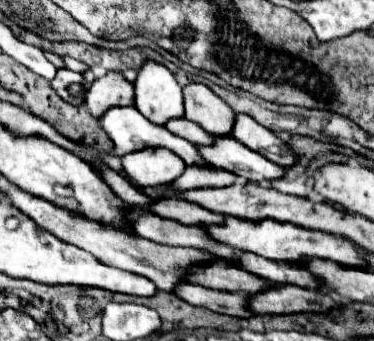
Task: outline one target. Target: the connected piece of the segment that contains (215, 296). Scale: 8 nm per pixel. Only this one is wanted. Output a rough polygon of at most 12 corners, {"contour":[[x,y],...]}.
{"contour":[[178,283],[174,291],[192,305],[250,317],[244,293]]}

